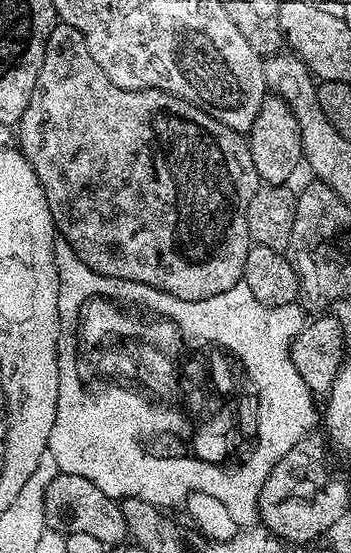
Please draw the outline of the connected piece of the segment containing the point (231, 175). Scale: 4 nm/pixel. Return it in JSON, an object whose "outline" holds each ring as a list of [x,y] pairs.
{"outline":[[[65,23],[55,24],[52,35],[48,35],[48,43],[44,47],[44,63],[40,67],[32,99],[28,99],[28,107],[18,121],[16,132],[17,148],[28,159],[32,171],[36,171],[44,195],[48,199],[48,211],[54,220],[57,236],[67,241],[85,265],[92,267],[92,271],[116,279],[144,283],[168,295],[176,295],[176,299],[193,300],[195,297],[210,296],[210,293],[214,292],[220,294],[240,284],[244,263],[248,259],[248,251],[252,244],[246,218],[248,203],[255,191],[260,188],[250,147],[243,134],[232,131],[232,127],[220,123],[220,119],[208,115],[191,101],[166,93],[163,89],[116,87],[116,83],[112,83],[112,79],[108,79],[108,75],[100,71],[96,59],[88,55],[88,43],[84,43],[84,35],[80,35],[76,27]]]}

